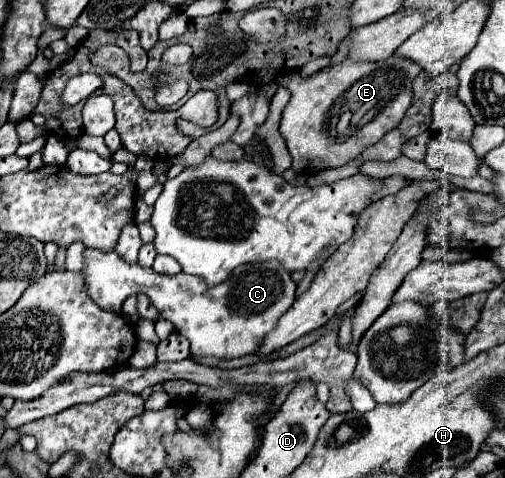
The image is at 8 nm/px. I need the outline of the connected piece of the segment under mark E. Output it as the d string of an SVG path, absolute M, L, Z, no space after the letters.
M393 53L383 61L371 61L371 63L355 61L347 57L339 65L325 67L305 79L299 73L281 77L279 83L289 87L291 91L291 99L283 109L281 125L279 125L279 131L293 159L291 167L299 173L315 173L329 167L341 167L347 161L361 155L363 149L379 143L383 135L395 129L401 123L403 115L407 113L413 101L413 79L419 75L419 71L421 71L419 63Z

